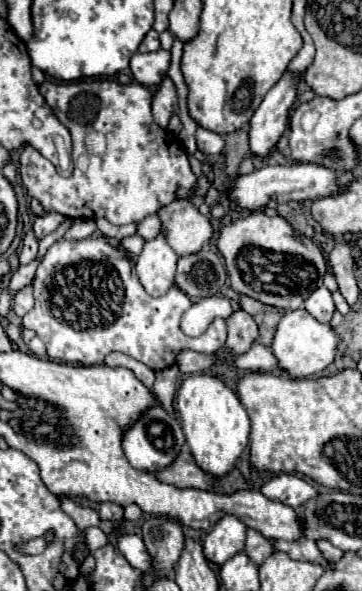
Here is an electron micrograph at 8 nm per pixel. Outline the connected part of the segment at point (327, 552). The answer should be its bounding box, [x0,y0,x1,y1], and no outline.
[319,540,343,564]

